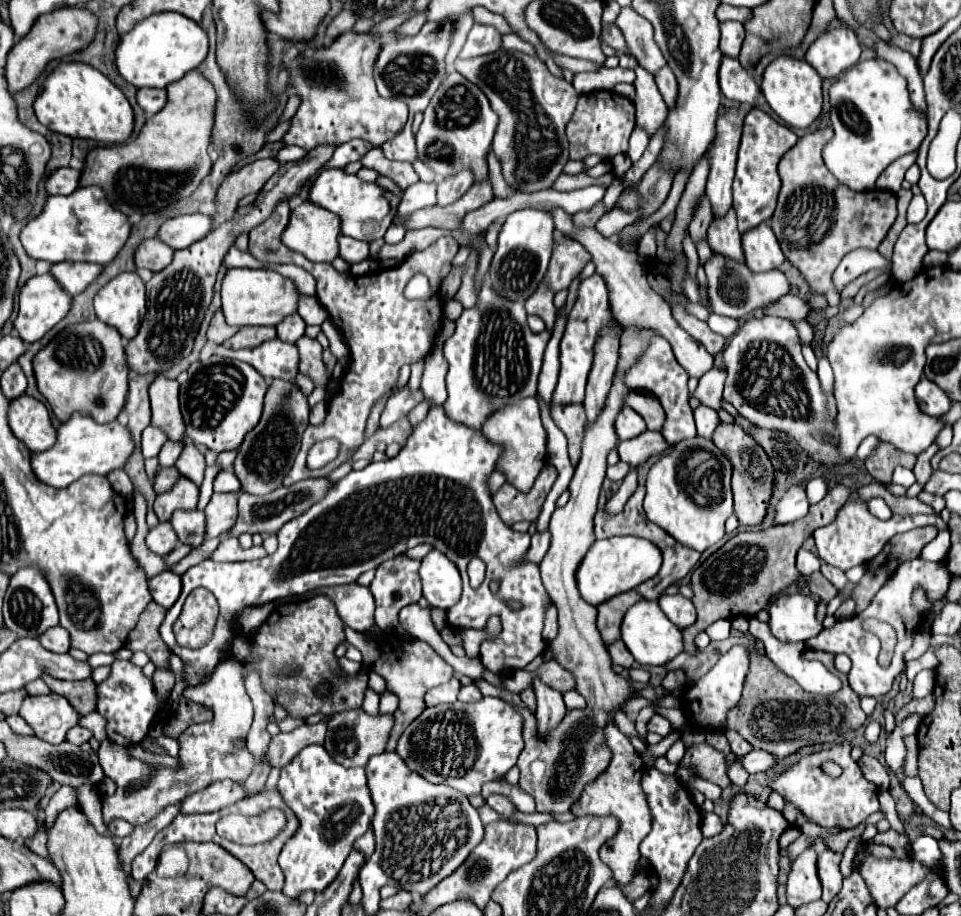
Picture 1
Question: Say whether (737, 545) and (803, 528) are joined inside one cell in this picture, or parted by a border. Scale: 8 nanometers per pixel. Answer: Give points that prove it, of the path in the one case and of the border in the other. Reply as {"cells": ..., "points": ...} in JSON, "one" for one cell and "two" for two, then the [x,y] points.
{"cells":"one","points":[[768,541]]}

